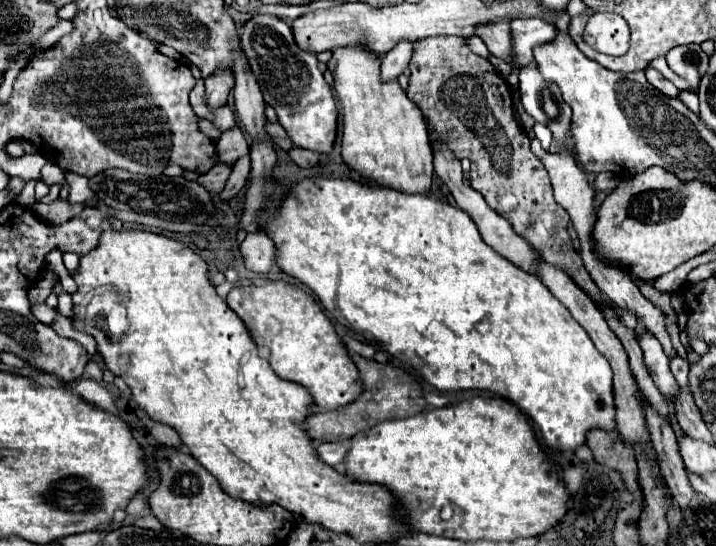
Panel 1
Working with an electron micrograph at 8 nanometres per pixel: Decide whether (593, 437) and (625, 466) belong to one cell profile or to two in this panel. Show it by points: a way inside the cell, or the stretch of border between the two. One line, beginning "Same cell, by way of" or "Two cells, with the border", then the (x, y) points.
Same cell, by way of (608, 454)

